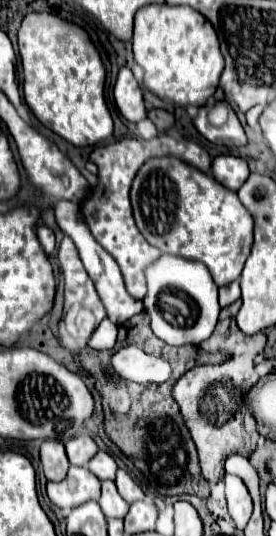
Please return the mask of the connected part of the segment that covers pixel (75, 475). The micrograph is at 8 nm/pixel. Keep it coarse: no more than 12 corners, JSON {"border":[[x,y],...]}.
{"border":[[71,466],[65,480],[47,482],[55,506],[77,508],[99,500],[101,482]]}

